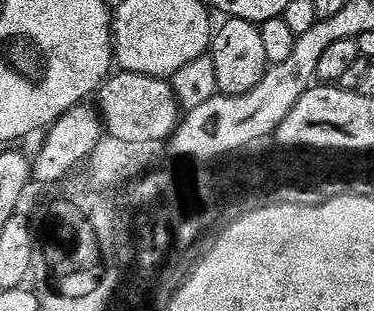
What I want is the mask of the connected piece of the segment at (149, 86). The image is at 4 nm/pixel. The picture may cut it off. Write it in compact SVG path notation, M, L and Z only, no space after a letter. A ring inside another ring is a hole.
M115 72L102 82L102 88L96 94L97 101L96 109L105 132L114 139L129 143L151 142L152 139L167 140L177 129L180 120L180 106L173 84L161 77Z

